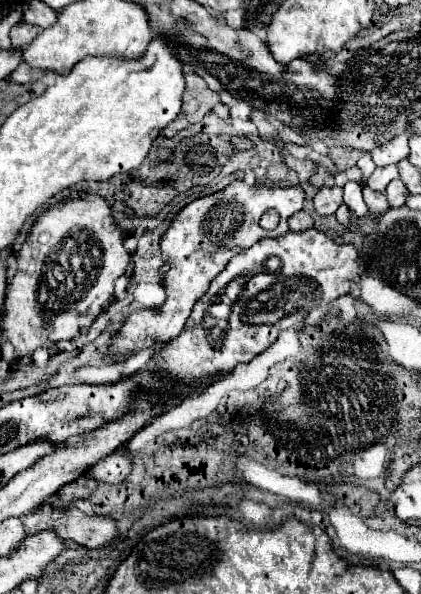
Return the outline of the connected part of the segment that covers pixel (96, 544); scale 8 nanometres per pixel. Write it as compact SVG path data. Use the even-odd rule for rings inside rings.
M44 504L40 512L30 512L24 518L26 530L32 534L34 528L54 528L64 540L74 540L78 544L86 544L92 550L102 550L118 540L116 520L106 516L86 516L76 506L68 506L64 510L50 508Z

